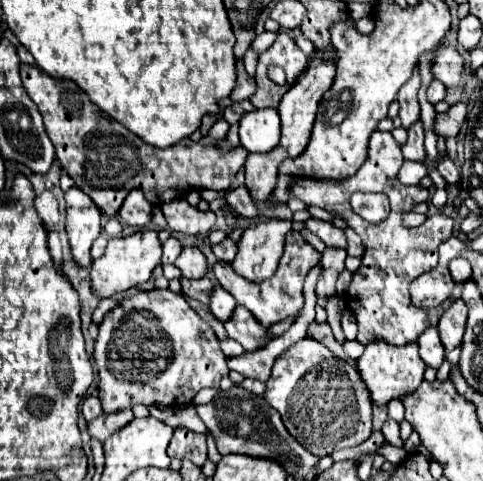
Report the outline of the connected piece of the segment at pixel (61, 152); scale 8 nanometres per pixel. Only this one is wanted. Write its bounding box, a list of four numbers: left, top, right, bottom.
[21,64,249,216]

